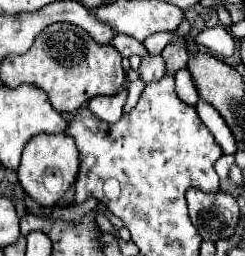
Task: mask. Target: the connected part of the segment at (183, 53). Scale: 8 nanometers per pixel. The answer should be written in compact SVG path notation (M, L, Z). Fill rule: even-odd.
M178 39L170 45L166 45L166 49L162 51L162 59L166 61L166 71L170 75L176 75L176 71L186 67L188 61L188 49L184 47L184 43Z

